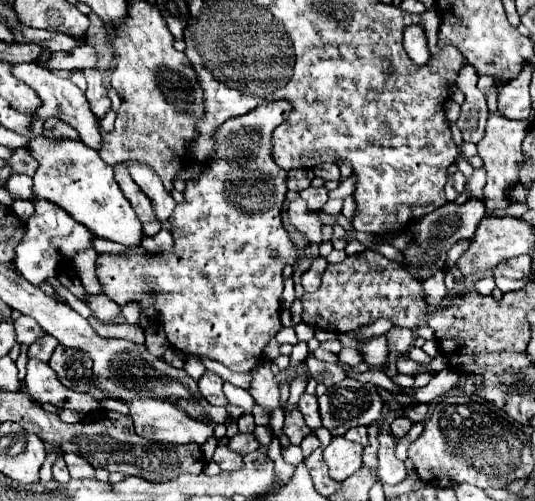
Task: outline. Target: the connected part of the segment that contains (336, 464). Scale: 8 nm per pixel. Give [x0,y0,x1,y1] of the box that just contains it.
[324,436,362,482]

